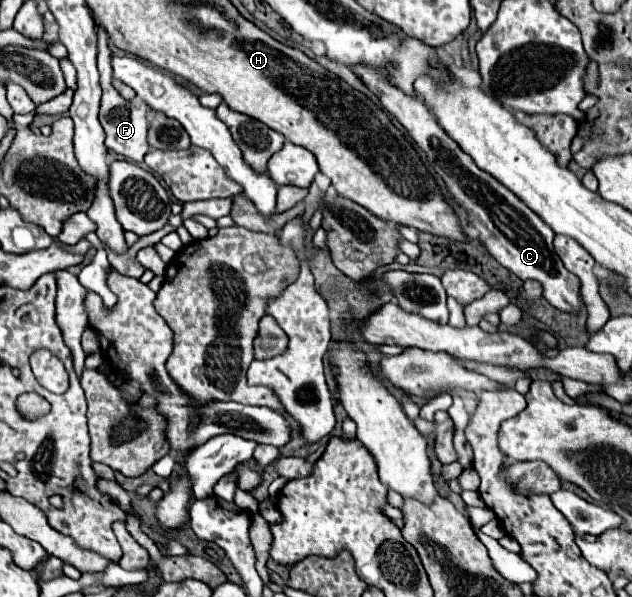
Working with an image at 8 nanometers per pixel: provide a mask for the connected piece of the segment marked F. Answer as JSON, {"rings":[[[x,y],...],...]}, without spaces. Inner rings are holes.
{"rings":[[[99,28],[99,56],[97,56],[97,70],[99,70],[99,84],[103,88],[101,96],[101,108],[99,108],[99,122],[105,130],[105,146],[113,150],[115,154],[125,156],[133,162],[143,162],[143,156],[149,152],[147,144],[147,128],[149,128],[149,106],[143,100],[127,102],[115,88],[113,88],[113,68],[111,68],[111,50],[107,46],[107,34],[103,28]]]}

